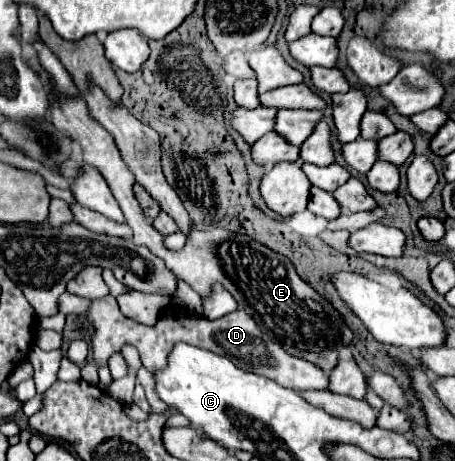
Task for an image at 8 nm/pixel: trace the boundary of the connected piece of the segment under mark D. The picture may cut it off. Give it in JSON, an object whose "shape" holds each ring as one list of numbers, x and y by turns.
{"shape":[[113,295,105,299,95,299,87,311,87,321,91,325,91,347,93,347,93,361,103,367,111,353,119,351,123,343,131,343,139,349,141,361,149,371,161,371,169,361,169,351,173,351,173,343,189,343,201,349,215,351,217,355,225,355,237,367,259,373,267,379,277,381,281,387,289,387,293,391,329,391,329,373,321,371,315,363,307,363,305,359,297,359,289,355,281,345,273,343,255,323,255,319,245,313,241,307,233,313,227,313,221,319,209,321,205,317,193,317,191,313,181,313,181,309,171,309,163,317,159,317,155,327,141,325,129,317,125,317]]}

